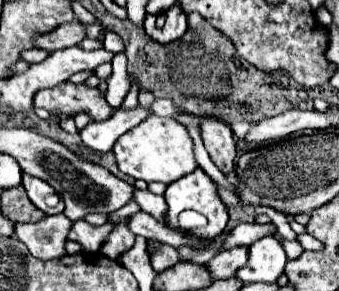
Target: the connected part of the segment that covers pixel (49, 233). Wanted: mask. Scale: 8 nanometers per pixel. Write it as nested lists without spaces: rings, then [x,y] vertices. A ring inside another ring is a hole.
[[[46,216],[36,224],[16,224],[16,236],[22,240],[30,254],[40,260],[52,260],[64,256],[64,242],[72,222],[64,216]]]

